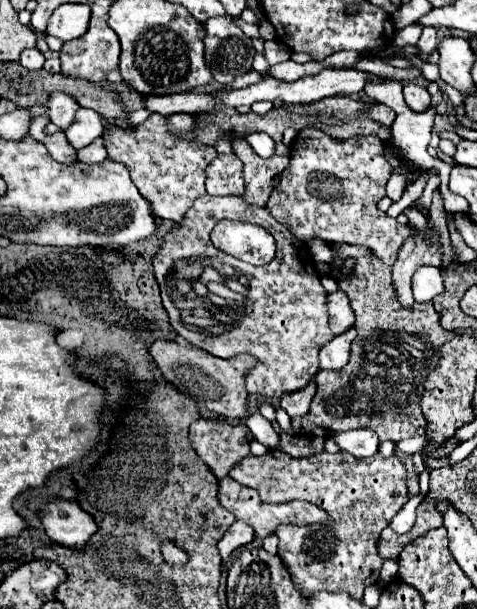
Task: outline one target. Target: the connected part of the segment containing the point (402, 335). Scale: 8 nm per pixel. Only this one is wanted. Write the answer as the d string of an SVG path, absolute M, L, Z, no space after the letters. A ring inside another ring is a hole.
M331 246L335 254L333 272L331 276L337 280L339 288L349 296L351 308L355 312L355 330L357 338L351 344L351 358L349 362L339 370L319 370L315 376L317 382L317 394L311 400L309 414L301 418L291 420L291 428L287 434L279 434L279 448L285 454L291 454L295 458L313 456L323 452L323 442L329 438L329 432L345 432L353 430L355 426L371 426L379 434L379 440L391 440L399 442L403 438L423 436L425 430L425 418L419 410L419 390L423 390L423 382L427 380L427 374L437 366L437 350L443 346L443 342L451 340L455 332L447 332L441 322L439 314L433 308L433 302L415 302L411 308L401 306L397 300L393 280L391 280L391 266L383 264L369 248L365 246ZM345 256L351 256L357 260L357 270L351 278L339 278L339 260Z

